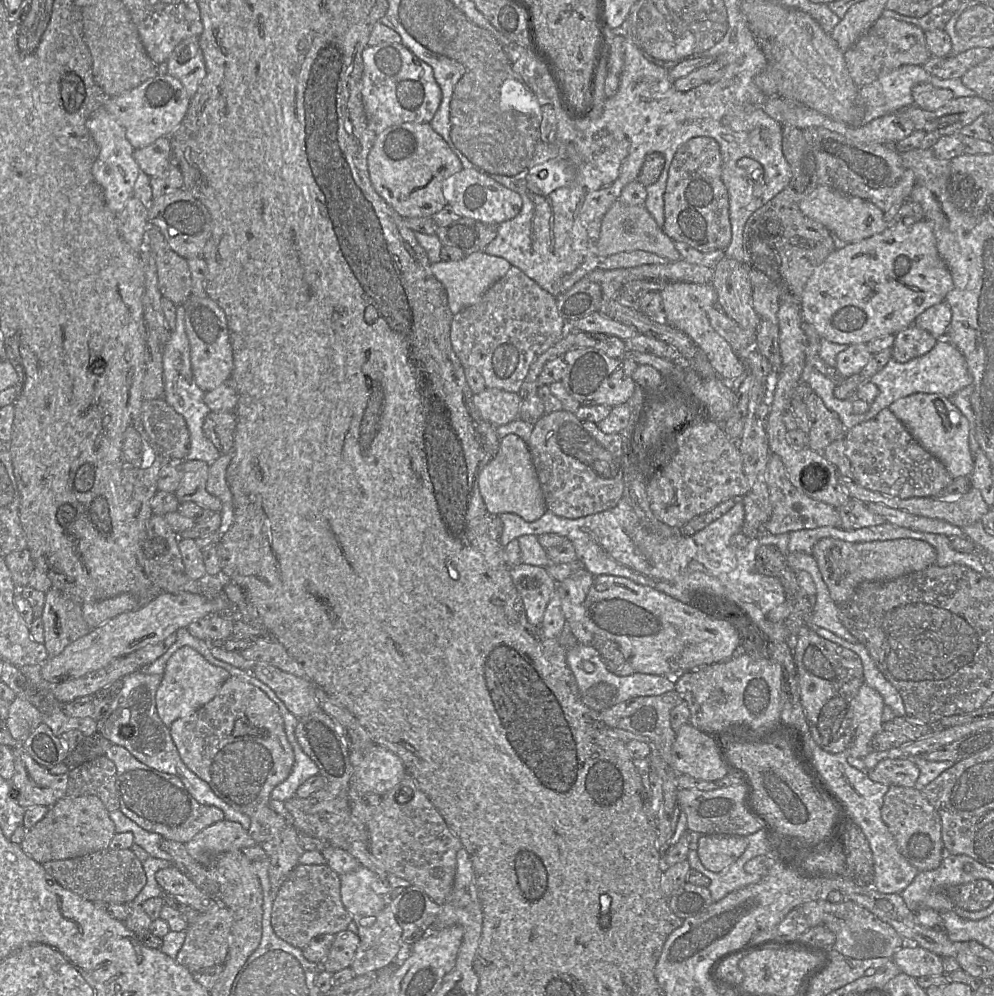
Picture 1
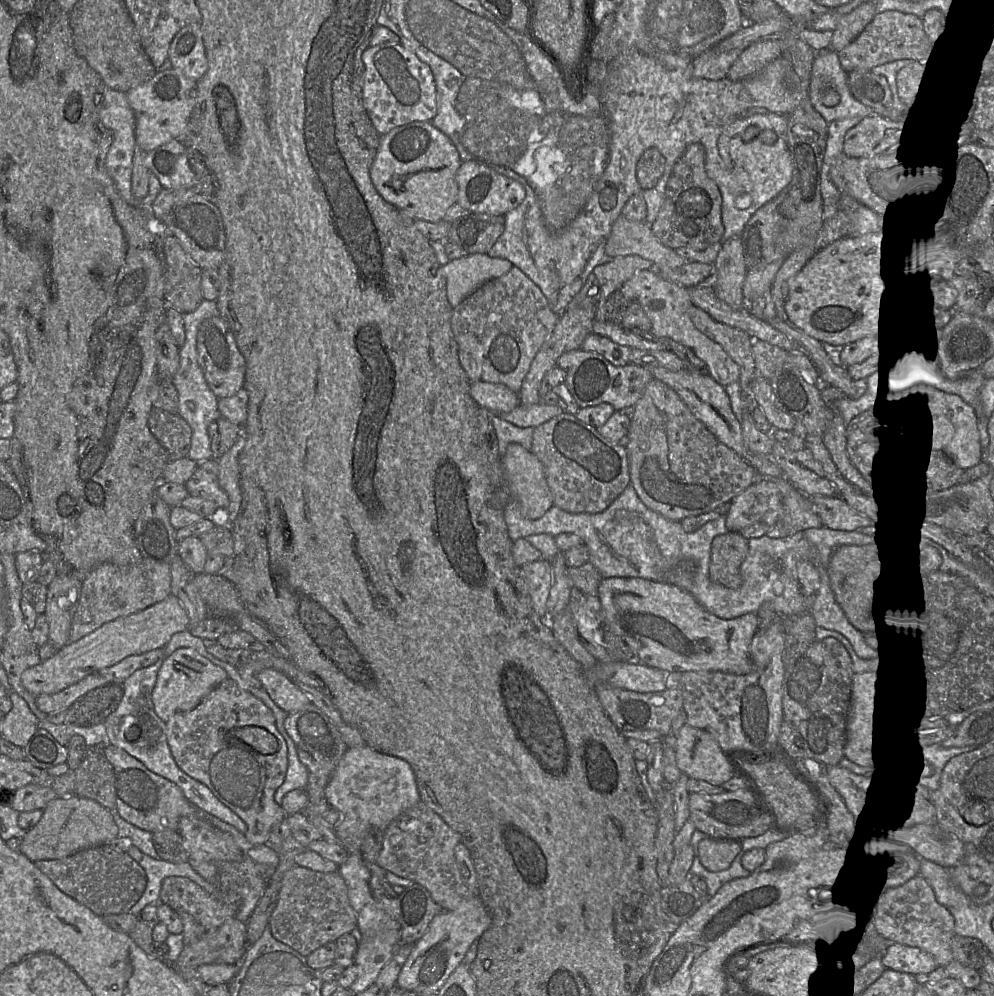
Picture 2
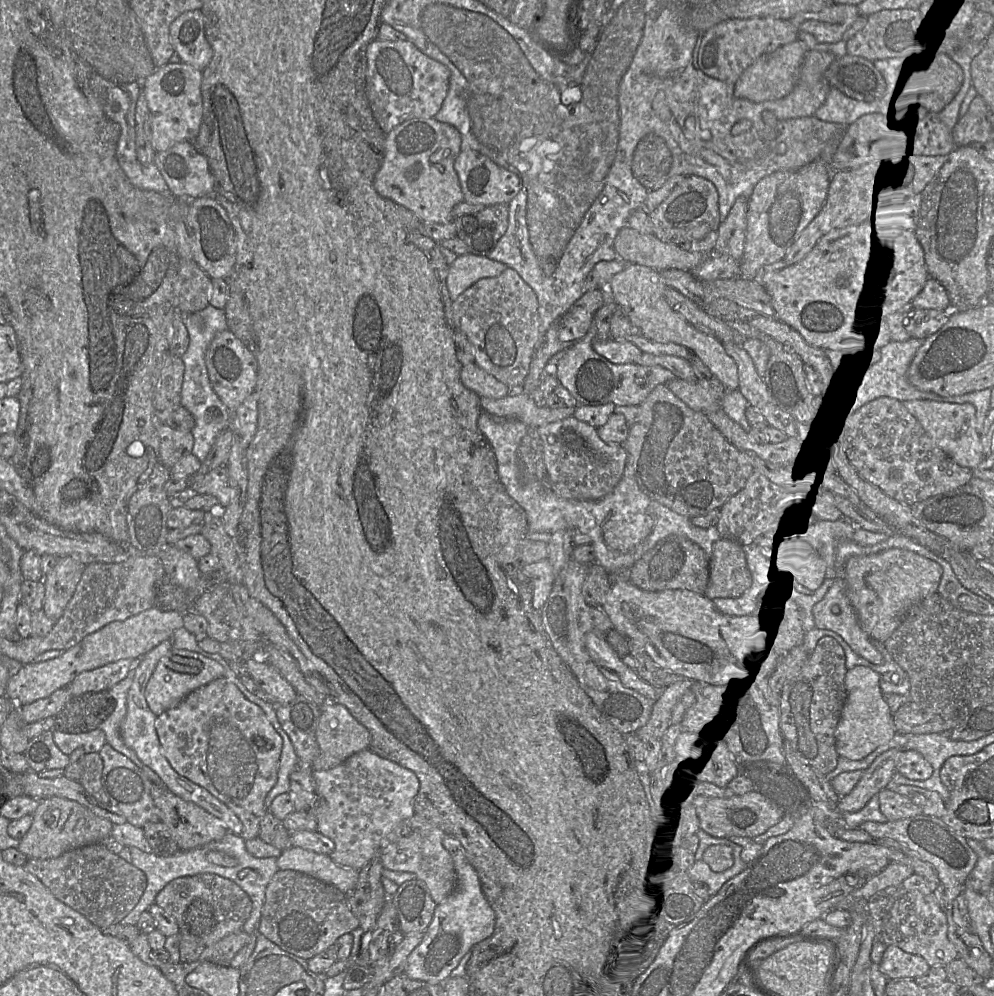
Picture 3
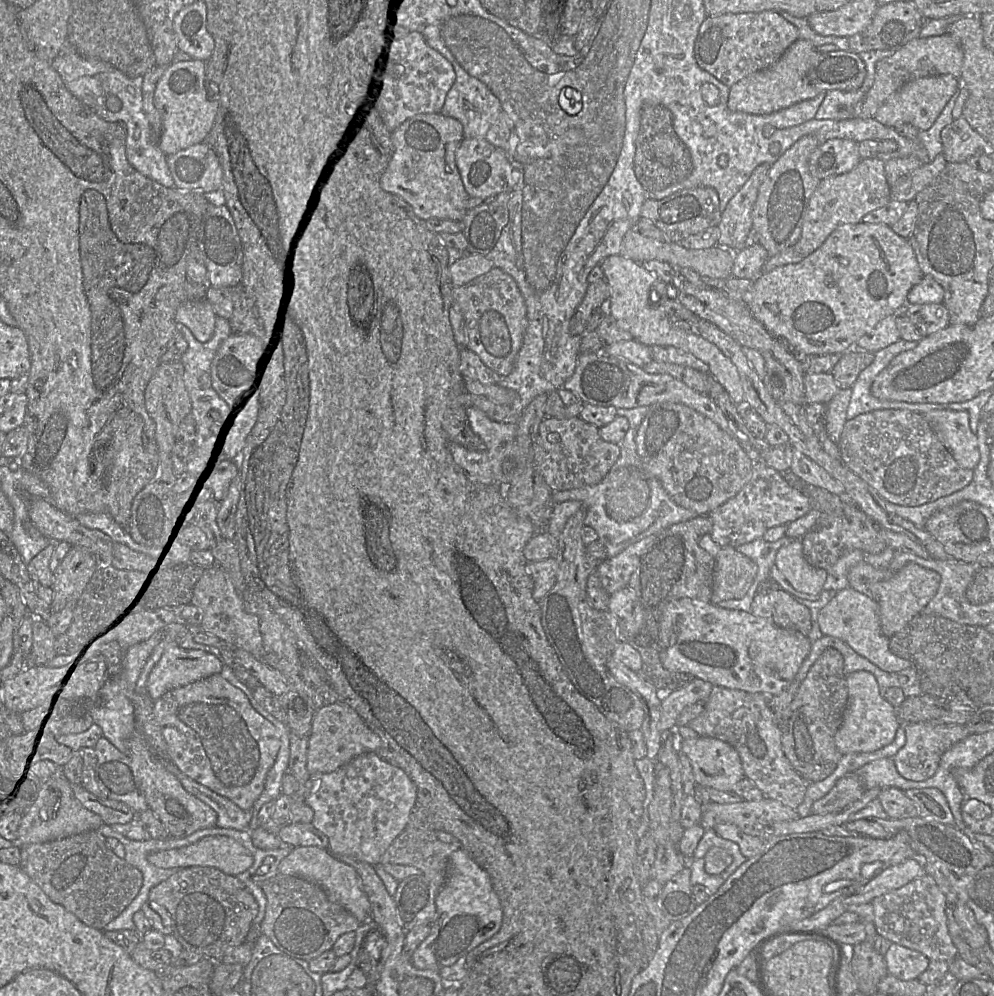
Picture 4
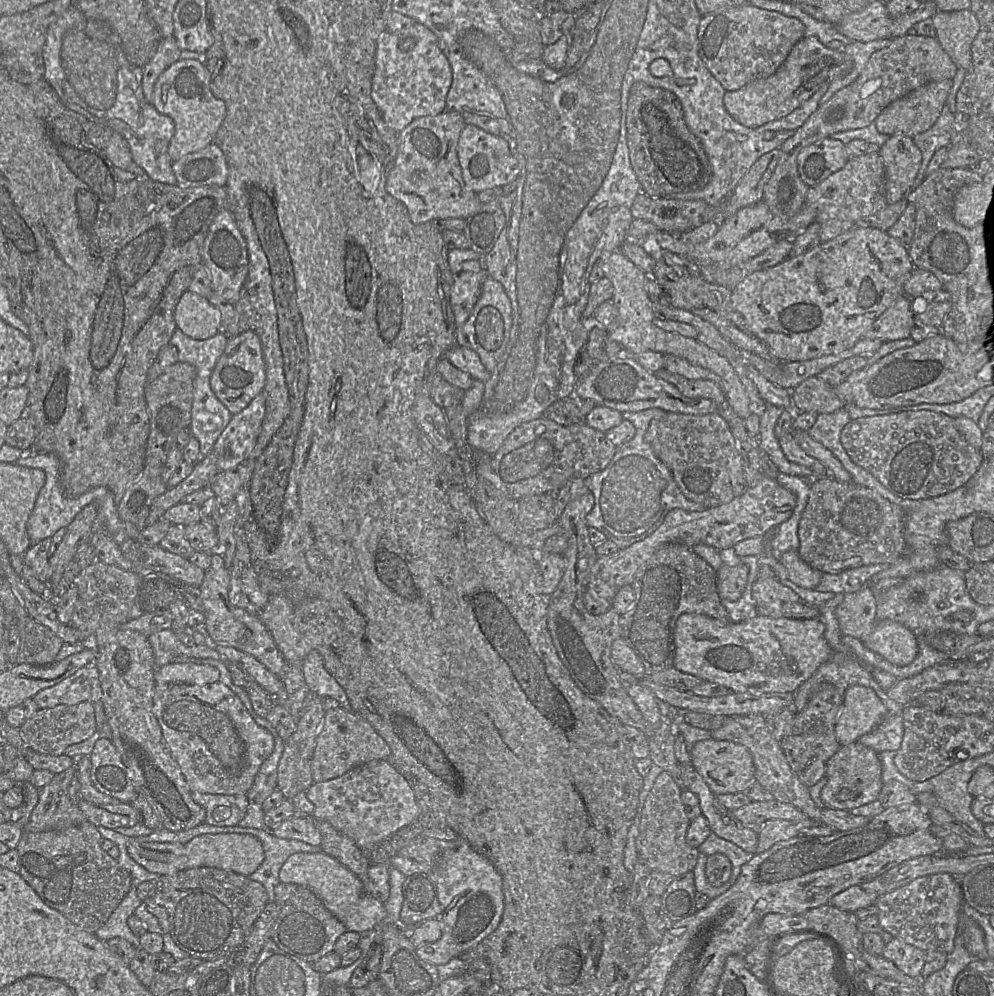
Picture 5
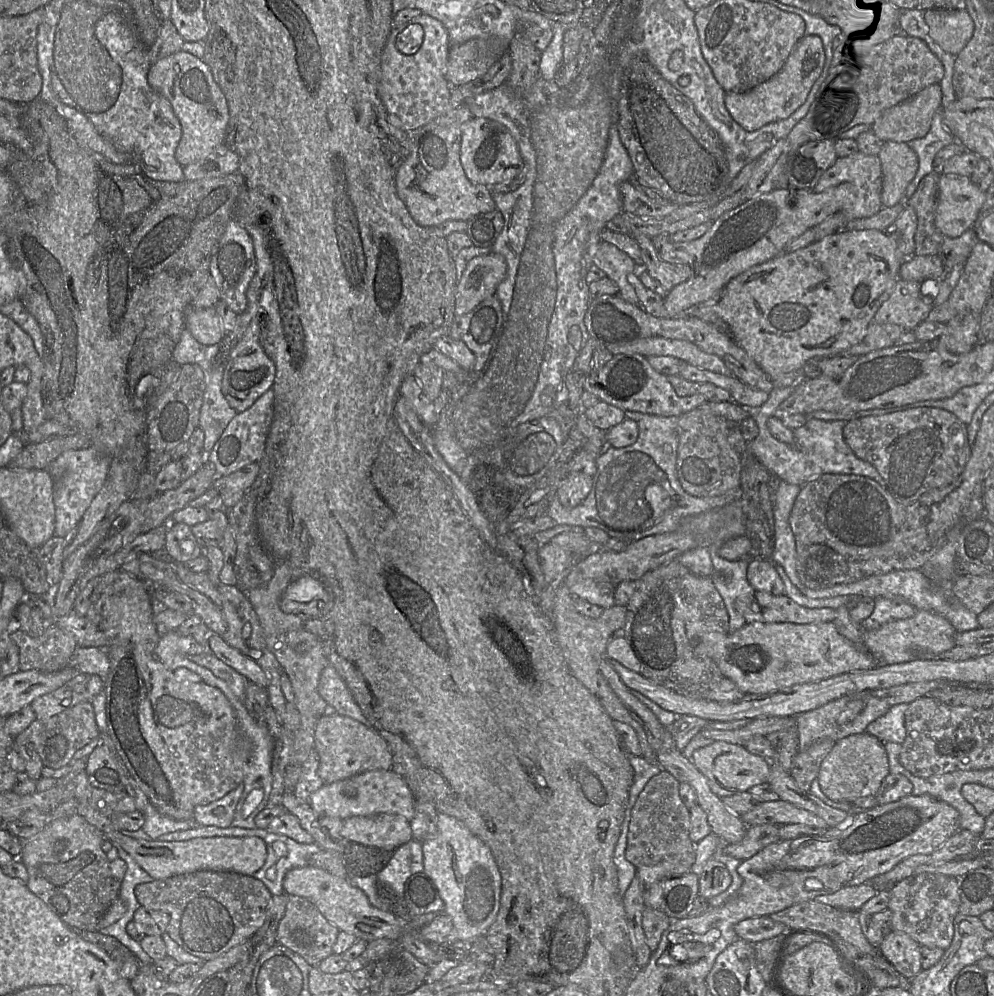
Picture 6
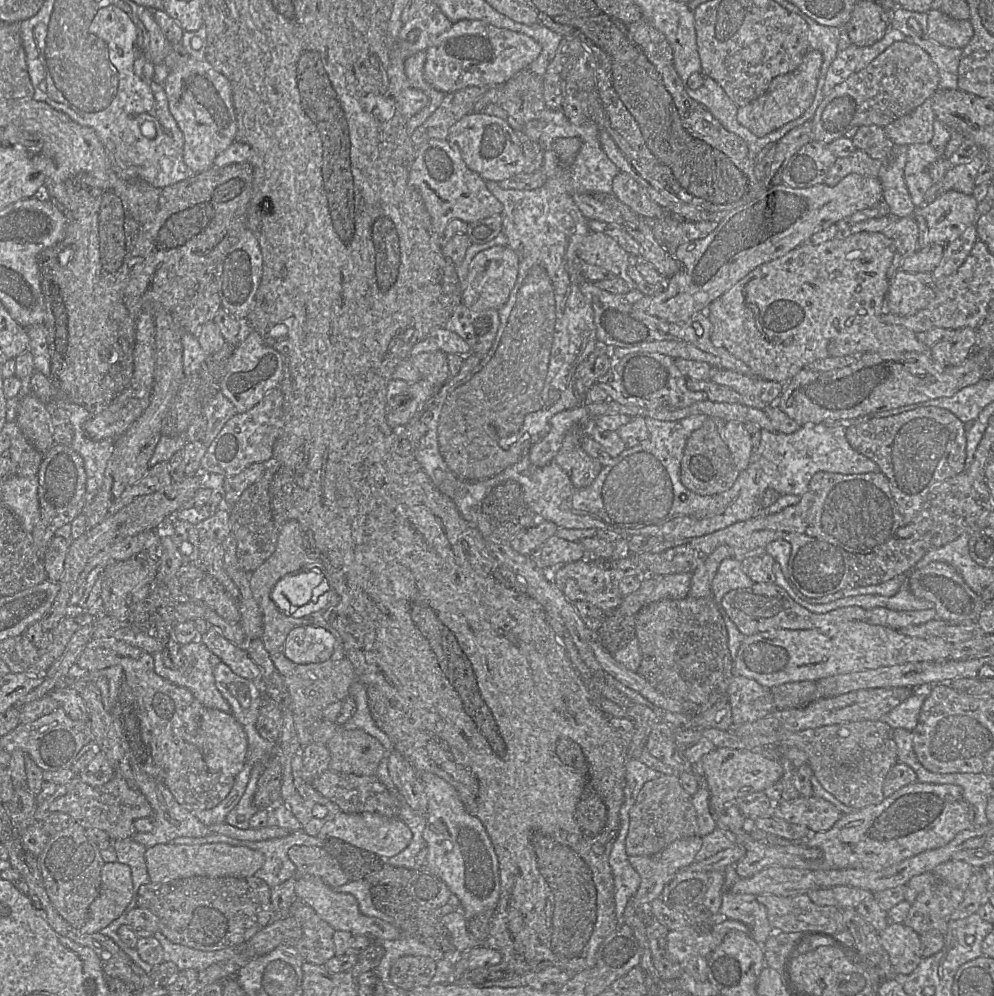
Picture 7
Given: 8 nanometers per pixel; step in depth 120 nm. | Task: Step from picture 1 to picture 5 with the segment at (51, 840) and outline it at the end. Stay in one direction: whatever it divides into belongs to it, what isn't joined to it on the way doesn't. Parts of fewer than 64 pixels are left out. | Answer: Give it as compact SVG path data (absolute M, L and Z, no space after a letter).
M77 760L69 769L56 774L48 785L40 789L38 804L23 831L60 831L78 826L87 820L79 806L72 803L69 797L69 787L74 776L78 777Z

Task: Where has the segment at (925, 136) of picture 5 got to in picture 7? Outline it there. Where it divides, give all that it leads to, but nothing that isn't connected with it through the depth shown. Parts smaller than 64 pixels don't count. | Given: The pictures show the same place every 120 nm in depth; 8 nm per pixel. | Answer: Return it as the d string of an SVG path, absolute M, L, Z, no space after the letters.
M934 118L931 141L907 146L904 177L907 190L916 208L926 205L924 195L934 184L929 173L929 167L943 156L951 131L940 120Z

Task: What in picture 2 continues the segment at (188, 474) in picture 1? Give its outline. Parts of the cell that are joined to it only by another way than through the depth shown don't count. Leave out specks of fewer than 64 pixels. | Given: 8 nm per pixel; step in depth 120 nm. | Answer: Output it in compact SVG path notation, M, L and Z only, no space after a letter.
M209 459L198 463L194 474L185 484L188 494L213 501L219 508L227 508L229 498L219 485L218 474L217 460Z

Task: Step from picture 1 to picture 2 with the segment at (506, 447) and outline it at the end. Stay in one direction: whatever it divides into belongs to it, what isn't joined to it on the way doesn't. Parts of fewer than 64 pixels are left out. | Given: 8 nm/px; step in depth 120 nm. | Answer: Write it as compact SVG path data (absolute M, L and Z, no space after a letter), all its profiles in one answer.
M518 443L508 445L501 462L506 486L511 497L518 501L522 514L532 520L542 517L554 505L542 463L531 451Z

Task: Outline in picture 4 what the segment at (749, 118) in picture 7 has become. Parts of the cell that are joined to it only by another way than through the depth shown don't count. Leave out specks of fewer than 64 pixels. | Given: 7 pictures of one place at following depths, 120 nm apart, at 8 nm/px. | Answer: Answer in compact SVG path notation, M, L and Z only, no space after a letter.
M797 39L782 54L779 60L767 69L754 72L730 87L728 108L734 112L764 115L789 107L803 100L811 99L823 91L852 91L861 87L867 70L863 60L851 51L819 52L811 41Z

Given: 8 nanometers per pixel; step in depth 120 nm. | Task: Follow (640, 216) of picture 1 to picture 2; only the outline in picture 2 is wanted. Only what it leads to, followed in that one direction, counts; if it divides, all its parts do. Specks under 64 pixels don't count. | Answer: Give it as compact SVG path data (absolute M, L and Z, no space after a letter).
M622 214L615 221L605 252L612 258L637 255L654 264L653 269L677 268L688 260L665 245L653 234L647 222L635 222L626 219Z

